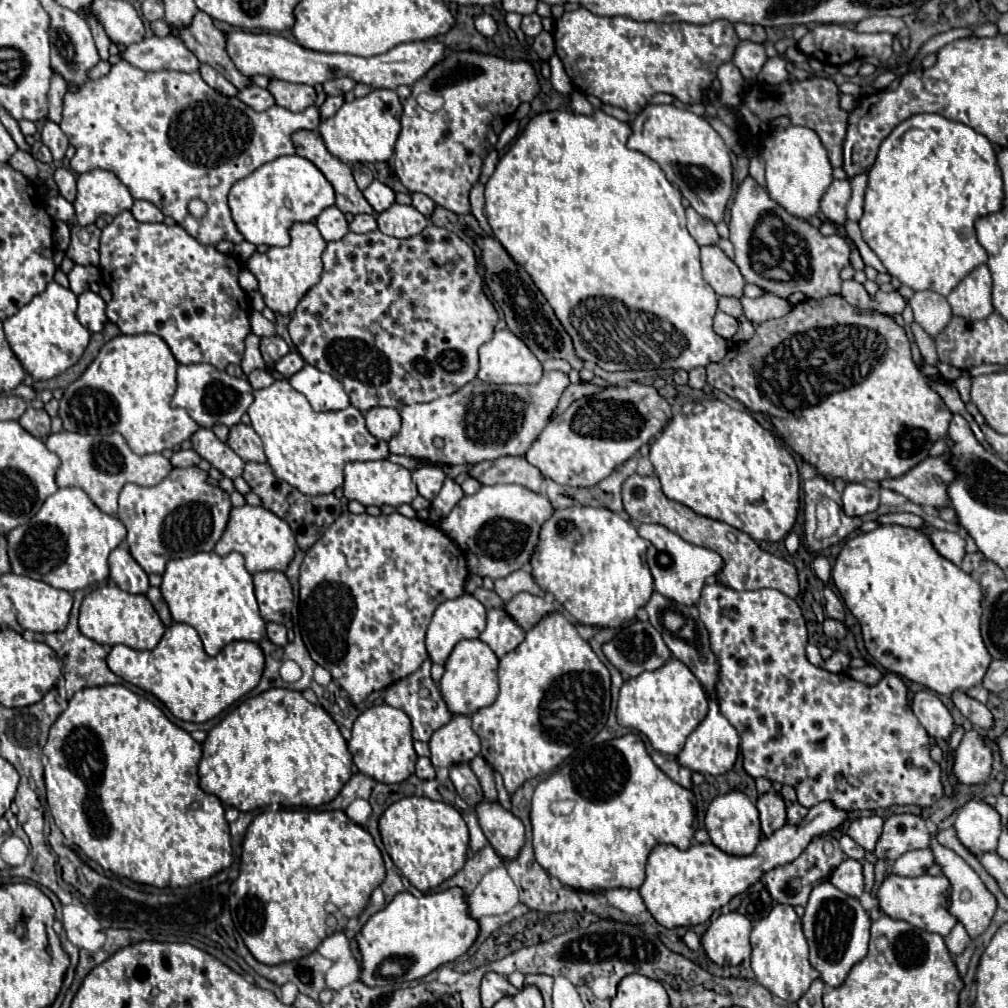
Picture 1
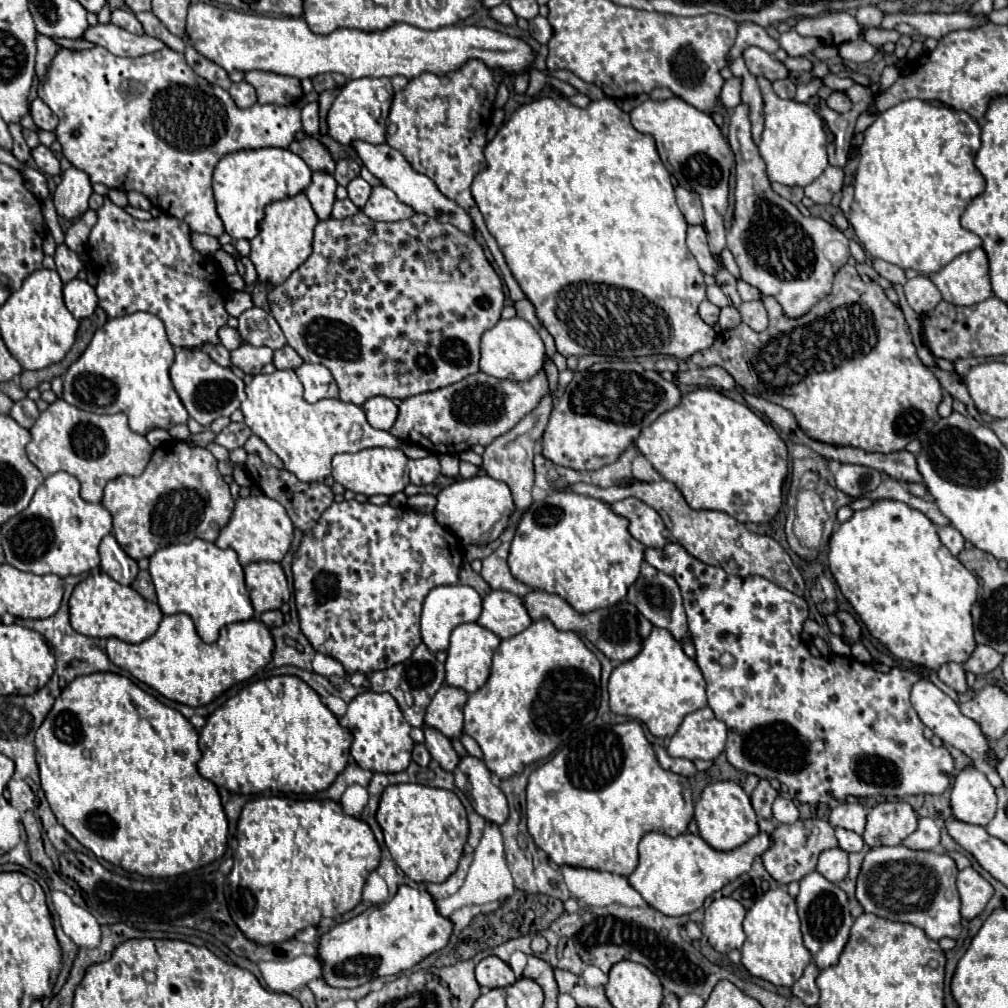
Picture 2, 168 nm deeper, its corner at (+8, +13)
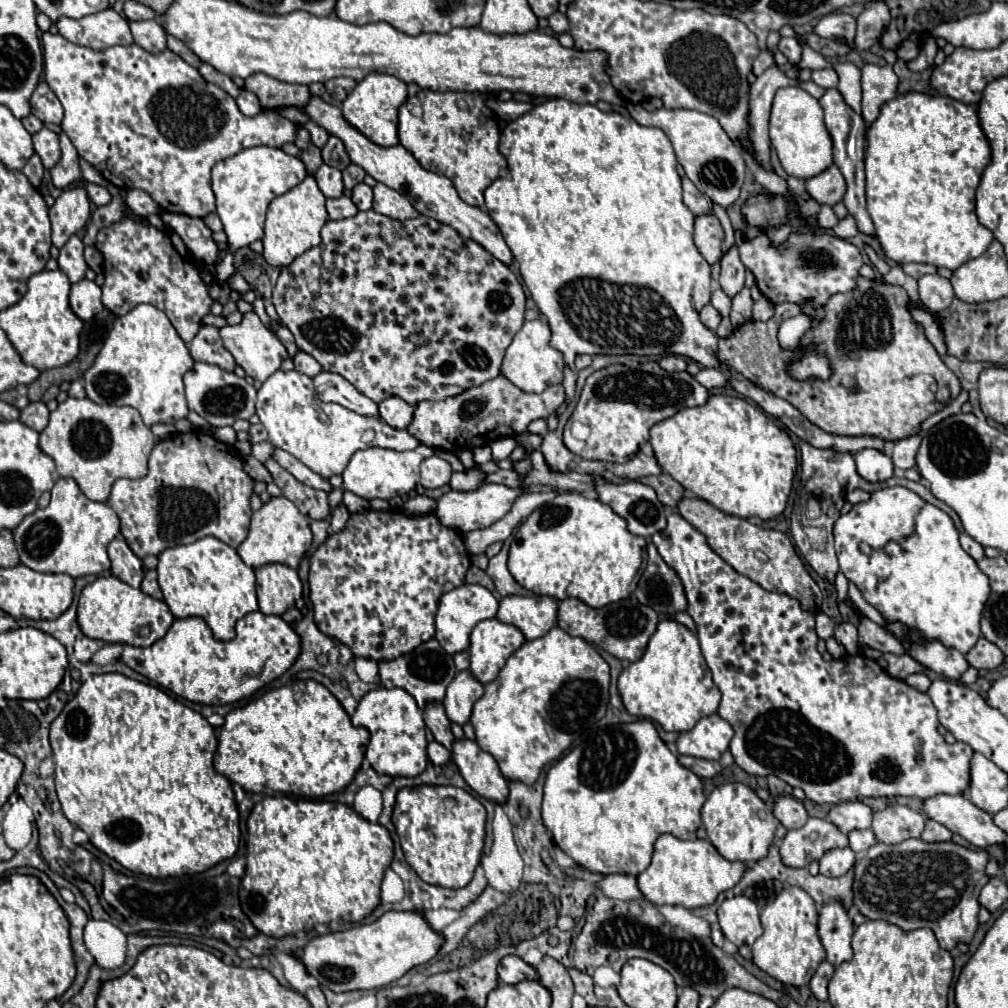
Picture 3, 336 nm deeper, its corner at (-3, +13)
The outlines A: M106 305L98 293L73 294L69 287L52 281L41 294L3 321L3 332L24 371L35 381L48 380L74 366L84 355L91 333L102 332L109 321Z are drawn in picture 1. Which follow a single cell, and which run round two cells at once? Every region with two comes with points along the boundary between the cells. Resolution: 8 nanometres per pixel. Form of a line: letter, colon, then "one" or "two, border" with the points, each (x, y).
A: two, border (77, 295), (75, 315), (90, 333)

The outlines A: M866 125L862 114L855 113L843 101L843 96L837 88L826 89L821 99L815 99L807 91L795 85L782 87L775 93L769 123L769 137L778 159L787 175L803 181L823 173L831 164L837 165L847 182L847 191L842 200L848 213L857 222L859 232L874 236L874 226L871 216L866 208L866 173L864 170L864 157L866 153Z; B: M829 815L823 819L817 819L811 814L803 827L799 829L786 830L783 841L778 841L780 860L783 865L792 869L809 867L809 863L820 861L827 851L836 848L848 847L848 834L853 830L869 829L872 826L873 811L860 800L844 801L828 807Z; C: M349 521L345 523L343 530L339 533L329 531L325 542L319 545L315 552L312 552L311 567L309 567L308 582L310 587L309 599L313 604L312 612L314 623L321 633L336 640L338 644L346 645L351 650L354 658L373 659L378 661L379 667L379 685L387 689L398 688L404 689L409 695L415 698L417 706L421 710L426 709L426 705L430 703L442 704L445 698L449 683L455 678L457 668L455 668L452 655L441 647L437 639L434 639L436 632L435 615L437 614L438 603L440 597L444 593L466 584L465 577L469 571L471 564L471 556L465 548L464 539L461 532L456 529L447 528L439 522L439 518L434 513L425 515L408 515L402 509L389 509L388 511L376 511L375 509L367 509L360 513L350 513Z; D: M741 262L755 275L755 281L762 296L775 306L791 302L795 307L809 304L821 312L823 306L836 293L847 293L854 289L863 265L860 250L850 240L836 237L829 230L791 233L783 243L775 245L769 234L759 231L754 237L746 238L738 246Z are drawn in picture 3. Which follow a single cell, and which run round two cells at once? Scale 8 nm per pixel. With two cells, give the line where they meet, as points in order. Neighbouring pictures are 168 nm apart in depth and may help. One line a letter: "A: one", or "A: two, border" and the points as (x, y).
A: two, border (819, 100), (818, 103), (823, 111), (823, 121), (831, 139), (832, 160), (834, 163)
B: two, border (826, 816), (836, 825), (847, 834)
C: two, border (433, 638), (429, 638), (411, 652), (397, 656), (393, 660), (380, 660), (378, 662)
D: one

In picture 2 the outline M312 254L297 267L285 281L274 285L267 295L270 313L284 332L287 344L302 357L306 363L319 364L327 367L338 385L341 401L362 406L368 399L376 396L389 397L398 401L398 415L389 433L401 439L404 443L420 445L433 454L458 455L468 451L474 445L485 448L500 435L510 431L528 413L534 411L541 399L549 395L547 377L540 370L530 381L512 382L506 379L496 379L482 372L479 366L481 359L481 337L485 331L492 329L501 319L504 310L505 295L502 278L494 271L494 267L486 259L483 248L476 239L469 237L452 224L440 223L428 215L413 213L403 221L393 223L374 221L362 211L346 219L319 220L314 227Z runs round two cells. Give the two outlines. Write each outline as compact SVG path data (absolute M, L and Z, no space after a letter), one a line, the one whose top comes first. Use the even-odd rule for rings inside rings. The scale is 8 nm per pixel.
M362 211L346 219L319 220L314 227L312 254L297 267L285 281L274 285L267 295L270 313L284 332L287 344L302 357L306 363L327 367L338 385L341 401L362 406L368 399L376 396L389 397L395 401L421 395L428 391L443 389L462 381L469 375L480 371L481 337L485 331L492 329L501 319L504 310L505 295L502 278L494 271L494 267L486 259L483 248L476 239L469 237L452 224L440 223L428 215L413 213L403 221L393 223L374 221Z
M480 370L474 375L465 377L462 381L443 387L443 389L428 391L428 393L399 400L396 422L390 428L389 433L404 443L420 445L424 449L429 449L433 454L458 455L462 451L470 450L474 445L481 445L486 448L497 437L504 435L516 426L525 415L534 411L545 395L549 395L549 386L543 370L540 370L530 381L525 382L496 379L496 377L487 375Z

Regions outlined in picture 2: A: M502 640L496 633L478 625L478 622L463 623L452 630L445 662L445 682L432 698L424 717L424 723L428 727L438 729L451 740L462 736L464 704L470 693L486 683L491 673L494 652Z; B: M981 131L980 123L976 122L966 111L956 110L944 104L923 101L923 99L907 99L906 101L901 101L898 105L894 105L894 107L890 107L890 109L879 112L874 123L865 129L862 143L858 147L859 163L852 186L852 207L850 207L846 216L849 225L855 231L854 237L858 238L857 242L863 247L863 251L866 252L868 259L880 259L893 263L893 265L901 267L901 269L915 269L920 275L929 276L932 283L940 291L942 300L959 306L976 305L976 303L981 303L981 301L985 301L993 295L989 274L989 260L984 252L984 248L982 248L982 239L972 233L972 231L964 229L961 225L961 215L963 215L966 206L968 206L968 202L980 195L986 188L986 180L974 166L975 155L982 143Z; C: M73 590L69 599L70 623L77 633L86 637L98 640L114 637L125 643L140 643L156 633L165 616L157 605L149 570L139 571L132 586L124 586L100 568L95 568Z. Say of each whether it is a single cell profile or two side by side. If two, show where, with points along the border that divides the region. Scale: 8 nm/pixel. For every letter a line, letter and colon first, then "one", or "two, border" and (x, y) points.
A: two, border (444, 682), (463, 688), (469, 693)
B: two, border (981, 246), (961, 252), (929, 276)
C: two, border (130, 586), (147, 600), (156, 602)

